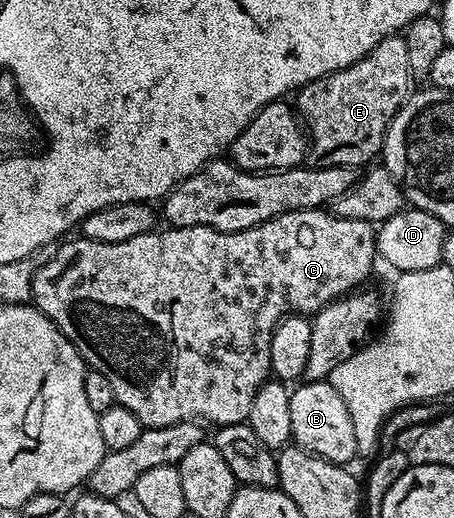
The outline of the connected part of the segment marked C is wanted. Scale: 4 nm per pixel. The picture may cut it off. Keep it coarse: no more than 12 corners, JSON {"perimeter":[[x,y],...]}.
{"perimeter":[[374,224],[62,242],[32,302],[142,428],[246,422]]}

